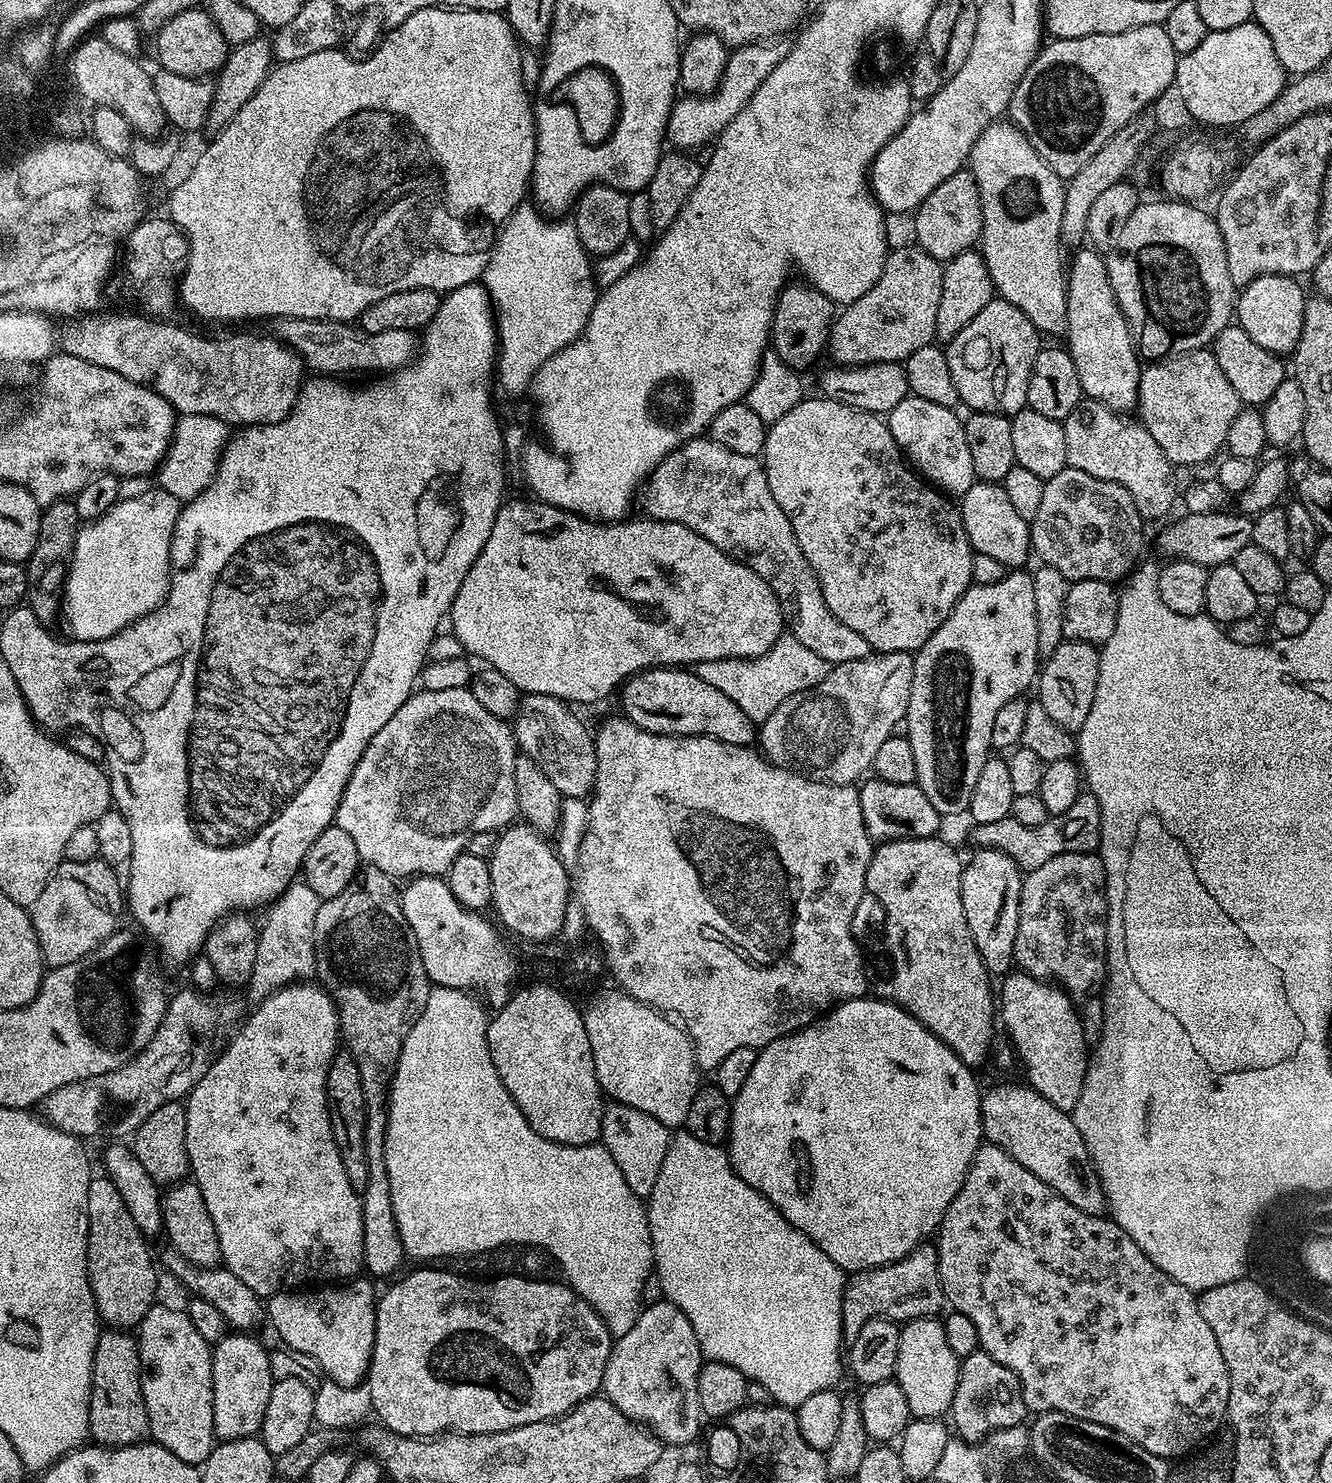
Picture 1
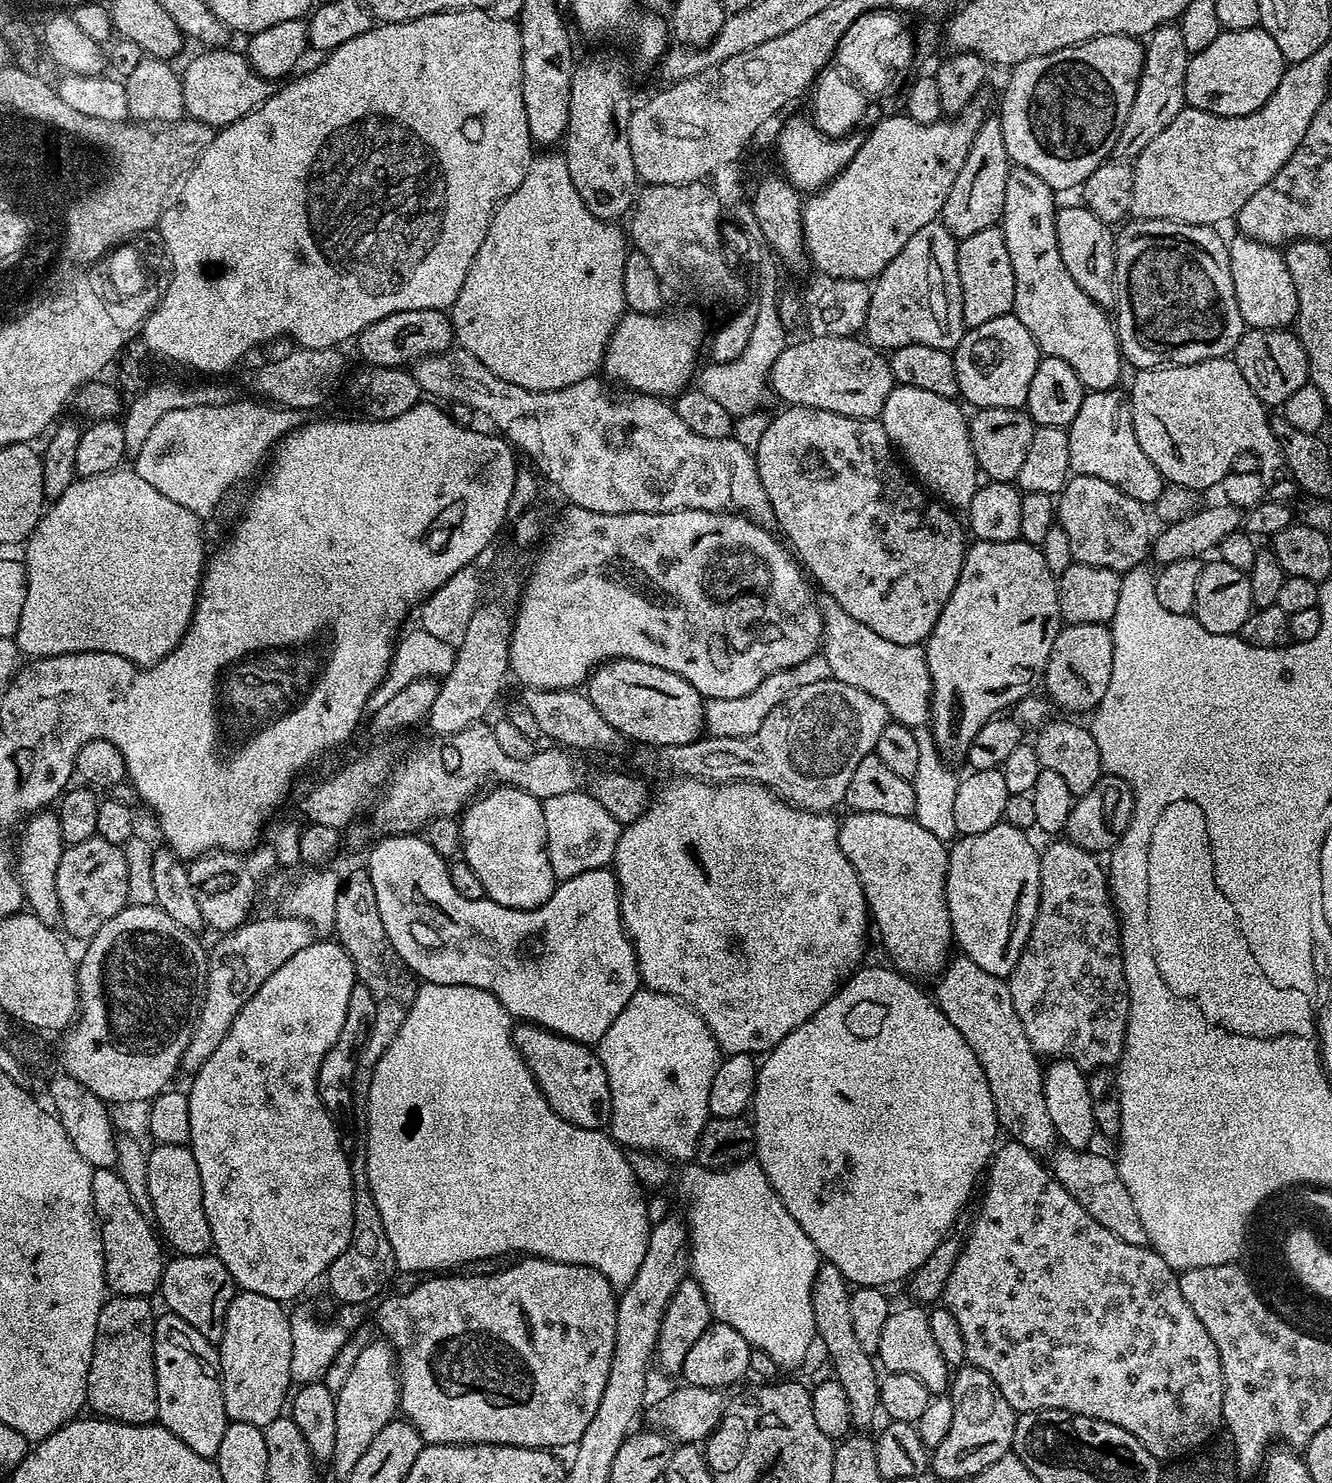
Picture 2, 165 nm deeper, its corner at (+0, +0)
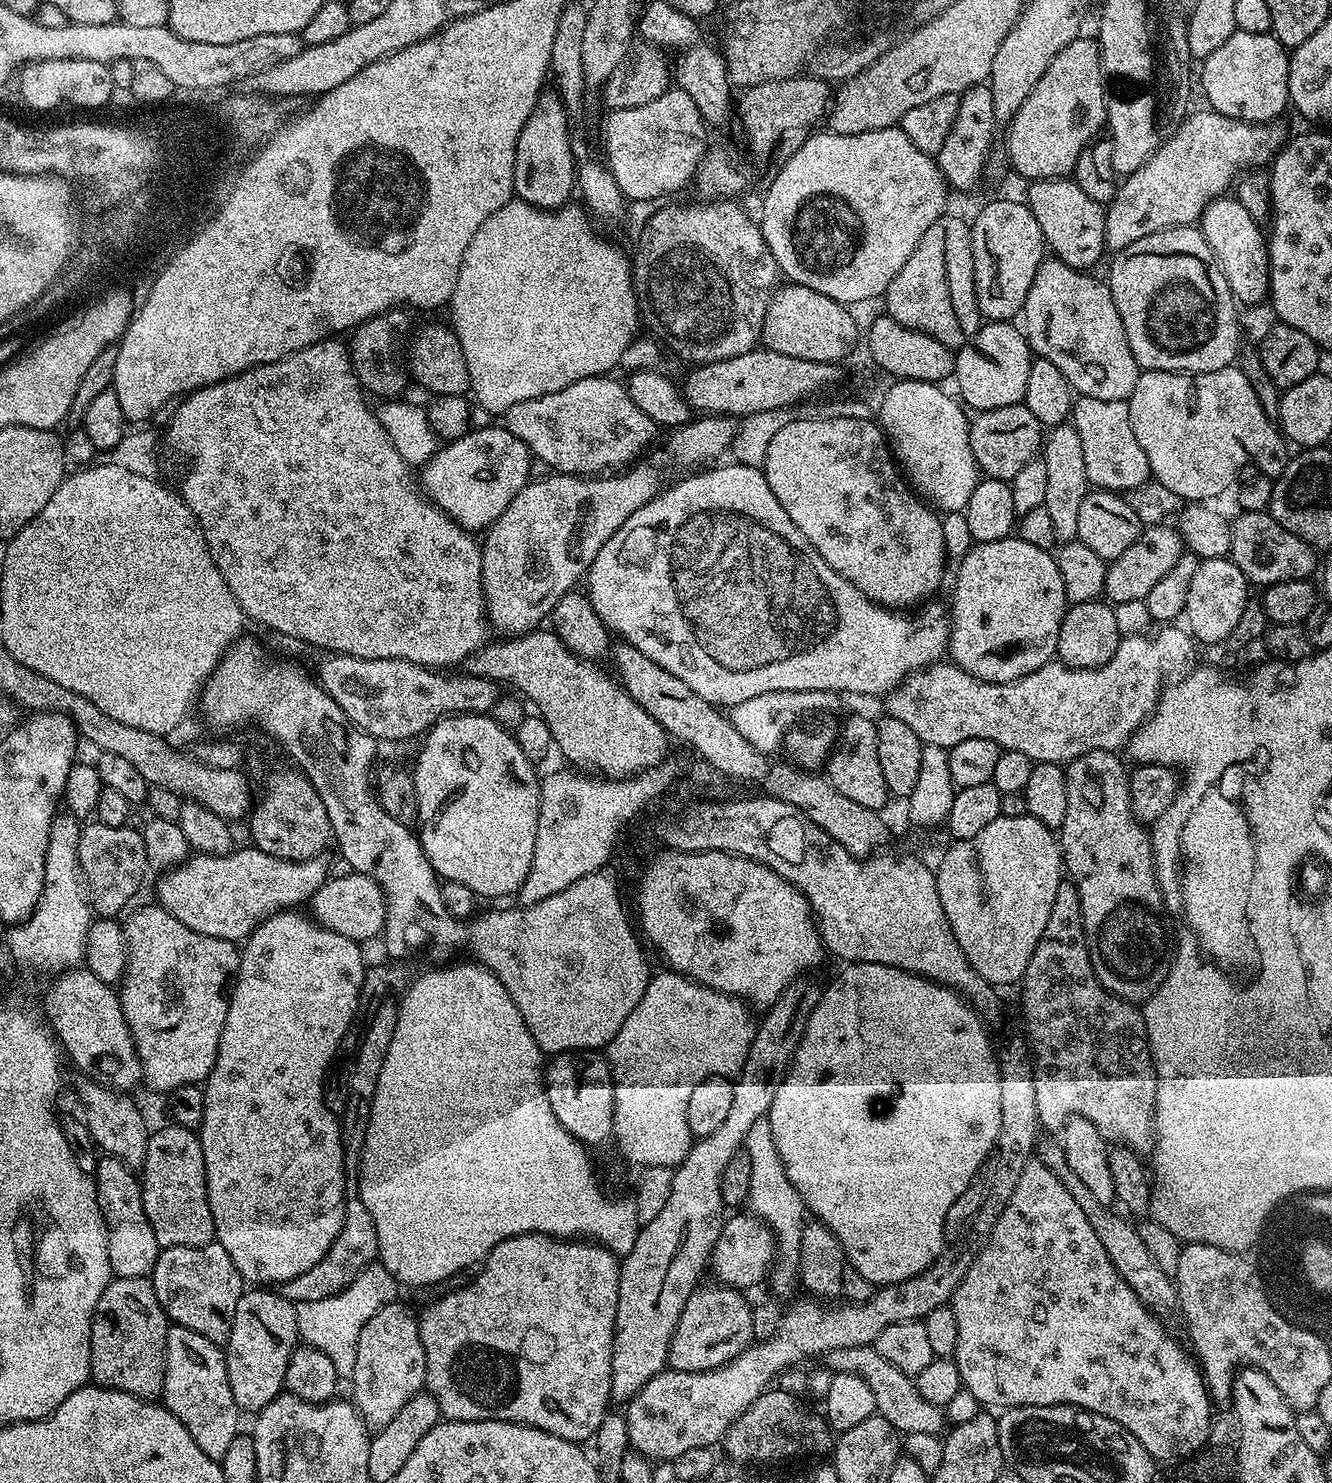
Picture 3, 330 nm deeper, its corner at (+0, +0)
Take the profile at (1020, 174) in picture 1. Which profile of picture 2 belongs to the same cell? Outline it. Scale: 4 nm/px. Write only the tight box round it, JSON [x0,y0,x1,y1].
[1002,167,1122,392]

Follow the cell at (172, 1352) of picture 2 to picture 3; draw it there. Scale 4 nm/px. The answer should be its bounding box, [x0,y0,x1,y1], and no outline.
[162,1327,242,1461]

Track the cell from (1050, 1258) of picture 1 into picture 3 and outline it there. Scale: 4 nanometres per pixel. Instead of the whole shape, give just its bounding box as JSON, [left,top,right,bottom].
[950,1158,1214,1462]

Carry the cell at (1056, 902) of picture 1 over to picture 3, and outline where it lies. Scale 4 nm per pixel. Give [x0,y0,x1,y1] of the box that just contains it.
[1022,882,1158,1154]

